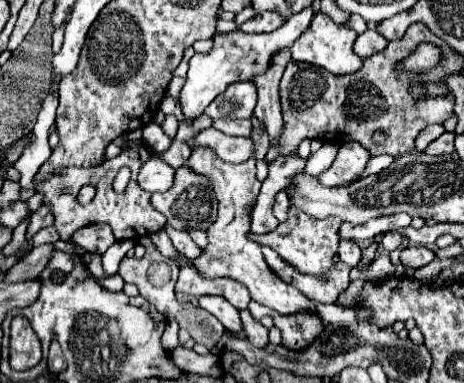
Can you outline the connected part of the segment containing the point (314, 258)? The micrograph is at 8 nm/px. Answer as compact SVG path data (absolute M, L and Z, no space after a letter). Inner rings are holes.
M290 202L290 210L288 210L288 220L278 224L276 230L258 236L254 232L250 232L250 240L262 244L262 246L270 246L274 248L286 262L294 264L298 270L308 272L308 274L320 274L322 270L328 270L330 266L334 266L332 256L338 252L338 228L340 228L342 220L338 218L326 218L326 220L318 220L308 216L304 210L300 210L298 206L294 206Z

